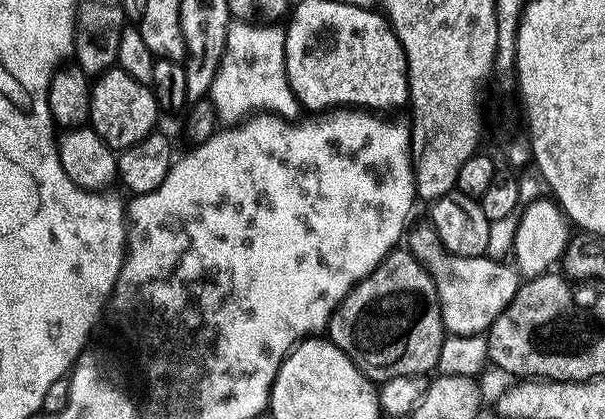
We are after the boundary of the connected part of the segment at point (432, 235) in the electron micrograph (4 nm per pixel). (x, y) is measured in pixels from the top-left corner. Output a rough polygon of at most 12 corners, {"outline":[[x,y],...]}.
{"outline":[[434,227],[407,249],[433,278],[446,332],[485,335],[515,297],[508,262],[449,254]]}

